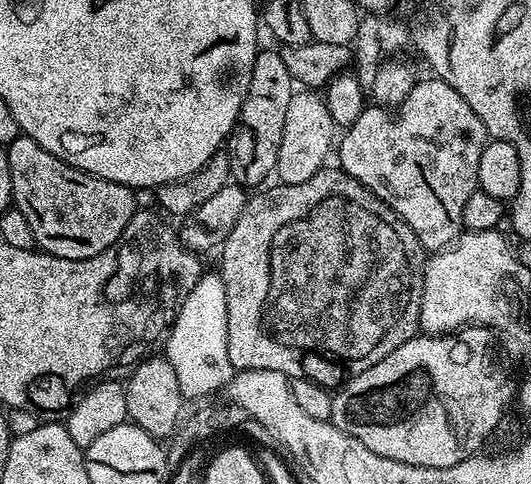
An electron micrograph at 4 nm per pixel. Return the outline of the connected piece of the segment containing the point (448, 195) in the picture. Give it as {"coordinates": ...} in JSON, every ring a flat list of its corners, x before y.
{"coordinates":[[438,79,416,80,409,99,392,111,378,107,364,108,363,114,346,126,347,133,337,145,338,168,348,173,357,183,366,185,373,195,380,197,394,209,405,224,417,235,424,250,438,251,450,245,464,232,462,213,469,195,479,188,477,167,481,163,481,151,489,140,487,128,473,115,473,107,449,87,449,83]]}

